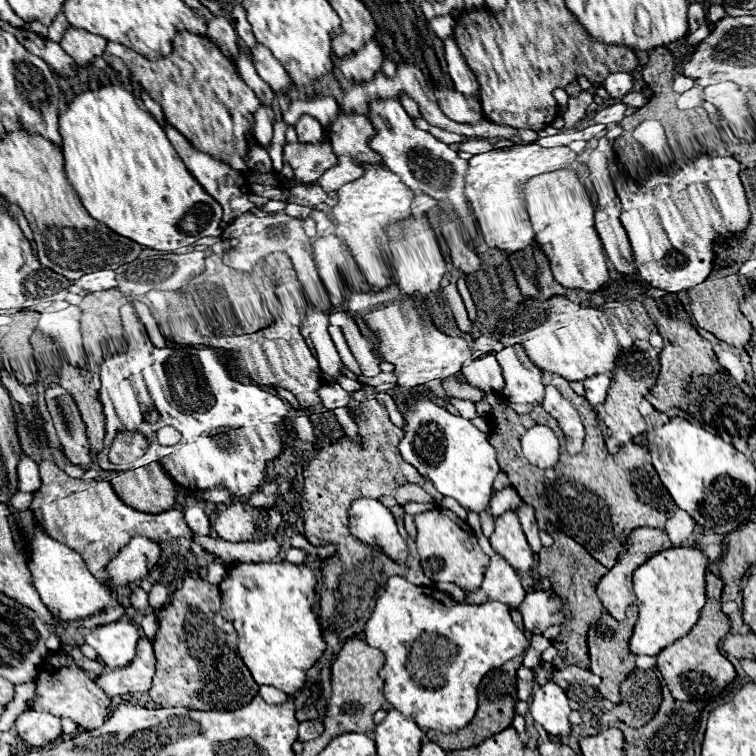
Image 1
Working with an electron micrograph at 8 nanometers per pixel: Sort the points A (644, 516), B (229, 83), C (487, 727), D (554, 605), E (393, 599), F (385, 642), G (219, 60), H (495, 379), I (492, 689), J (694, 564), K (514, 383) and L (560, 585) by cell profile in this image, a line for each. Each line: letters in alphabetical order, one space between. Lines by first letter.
A
B G
C I
D
E F
H
J
K
L

